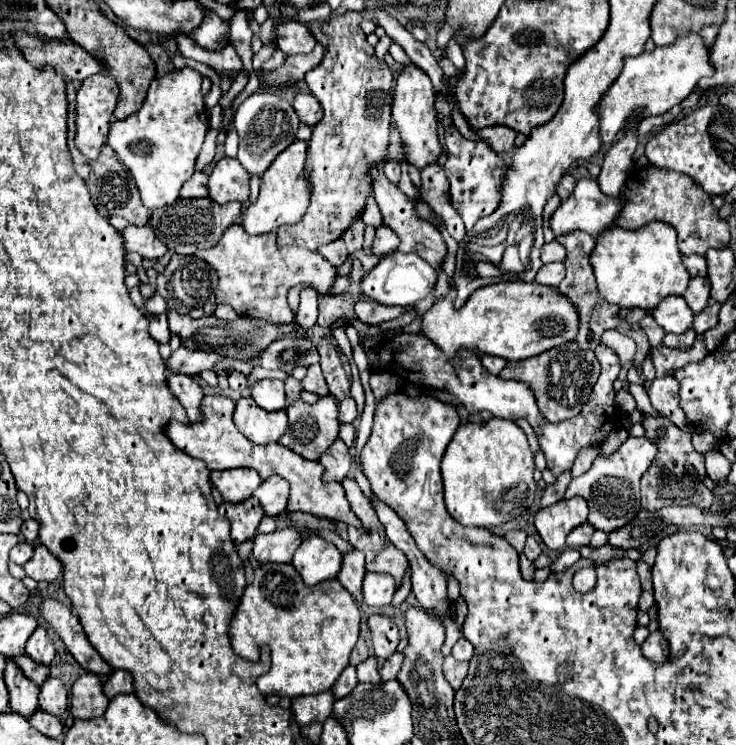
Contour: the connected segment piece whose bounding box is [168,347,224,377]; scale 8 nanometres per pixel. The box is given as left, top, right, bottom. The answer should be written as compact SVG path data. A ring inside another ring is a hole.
M180 347L178 351L172 353L172 357L168 359L168 365L172 365L176 371L184 373L184 375L198 375L202 371L212 369L220 359L224 359L222 353L194 353L192 349Z

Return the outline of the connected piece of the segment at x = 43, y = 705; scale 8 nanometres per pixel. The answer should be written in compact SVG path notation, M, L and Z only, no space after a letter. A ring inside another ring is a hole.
M48 677L40 687L38 703L40 703L40 709L50 715L56 715L56 717L64 715L64 711L68 709L68 691L62 685L62 681L56 677Z

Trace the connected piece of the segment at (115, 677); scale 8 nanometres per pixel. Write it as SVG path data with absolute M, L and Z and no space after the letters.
M114 671L104 683L104 693L108 699L122 693L132 693L132 675L126 671Z

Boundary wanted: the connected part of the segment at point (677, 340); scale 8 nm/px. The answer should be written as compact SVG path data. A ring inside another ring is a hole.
M688 329L688 333L684 333L684 335L666 335L664 337L664 345L668 345L668 347L672 347L672 349L690 349L692 347L692 343L694 343L694 339L696 339L696 331L694 329Z

